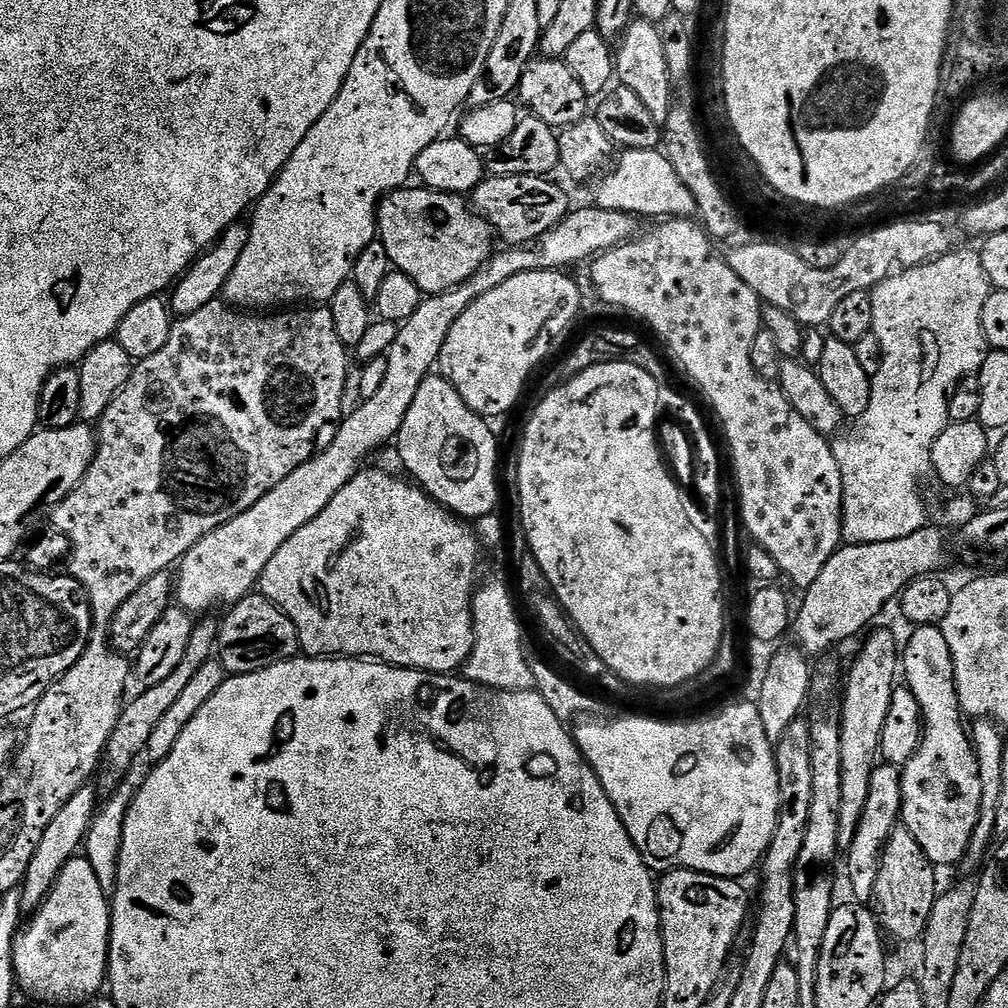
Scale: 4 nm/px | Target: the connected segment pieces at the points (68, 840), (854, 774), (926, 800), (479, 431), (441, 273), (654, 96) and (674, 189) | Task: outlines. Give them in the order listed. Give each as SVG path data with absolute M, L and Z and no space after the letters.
M86 786L58 810L54 822L46 826L46 831L42 833L42 842L38 842L38 854L34 854L34 859L30 862L30 870L26 870L24 882L18 891L20 894L20 906L25 913L31 914L40 907L40 903L50 894L50 890L56 885L58 874L66 862L70 862L81 851L84 837L88 835L92 825L92 817L96 814L98 799L92 786Z
M884 627L874 631L866 640L864 648L859 652L842 690L844 698L840 702L840 730L841 759L842 759L842 807L839 810L838 848L842 854L846 854L854 842L861 816L868 800L871 776L876 767L876 756L881 751L881 738L884 736L886 716L889 714L890 702L893 698L893 690L896 687L900 670L900 647L891 631Z
M939 627L916 628L908 645L902 648L902 676L906 687L914 694L922 717L922 735L915 754L903 765L901 778L901 813L908 814L907 827L911 828L918 846L937 866L943 864L959 865L974 834L974 826L980 821L980 803L984 787L980 781L980 771L976 754L970 739L969 729L964 728L958 690L955 686L954 662L951 660L950 647Z
M433 374L424 379L422 386L418 386L418 394L414 394L414 402L410 402L410 410L406 410L400 435L394 441L394 447L400 451L400 460L409 472L407 475L433 500L461 518L490 516L497 511L500 492L496 489L496 436L488 429L488 424L485 417L462 402L458 390L454 390L449 380Z
M420 190L416 200L408 204L408 220L400 224L400 228L392 228L382 236L388 253L392 259L393 269L405 272L420 287L421 293L435 294L437 292L449 292L452 288L457 288L464 280L480 269L483 264L487 264L489 258L494 254L492 240L494 233L482 217L477 216L470 207L469 201L462 196L451 196L445 192L435 193L436 200L428 201L429 193Z
M633 19L626 31L619 37L619 44L620 49L617 47L614 52L614 76L619 87L634 90L634 95L650 109L650 115L654 117L654 122L664 125L674 103L674 95L672 96L674 81L670 71L667 70L665 47L662 46L662 34L659 27L650 20Z
M630 148L621 151L619 155L620 161L617 162L616 169L614 169L614 164L611 171L599 181L601 184L596 188L595 207L602 210L629 212L637 218L643 218L643 216L692 218L696 216L696 203L690 190L686 190L682 178L678 178L674 166L670 166L668 157L663 151Z

